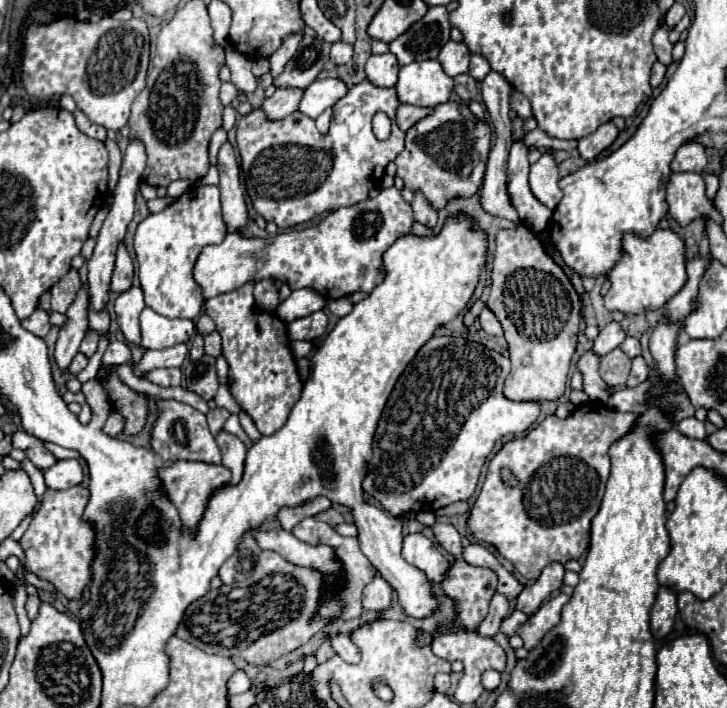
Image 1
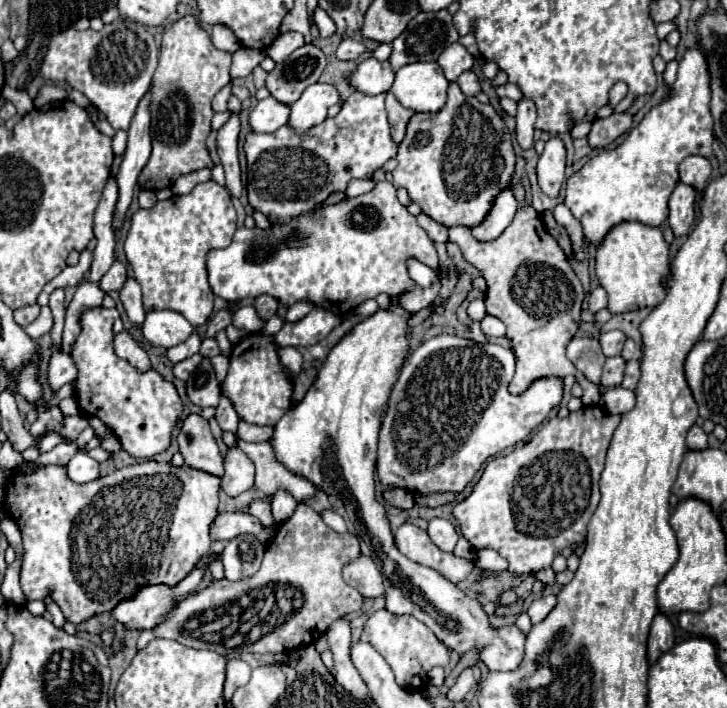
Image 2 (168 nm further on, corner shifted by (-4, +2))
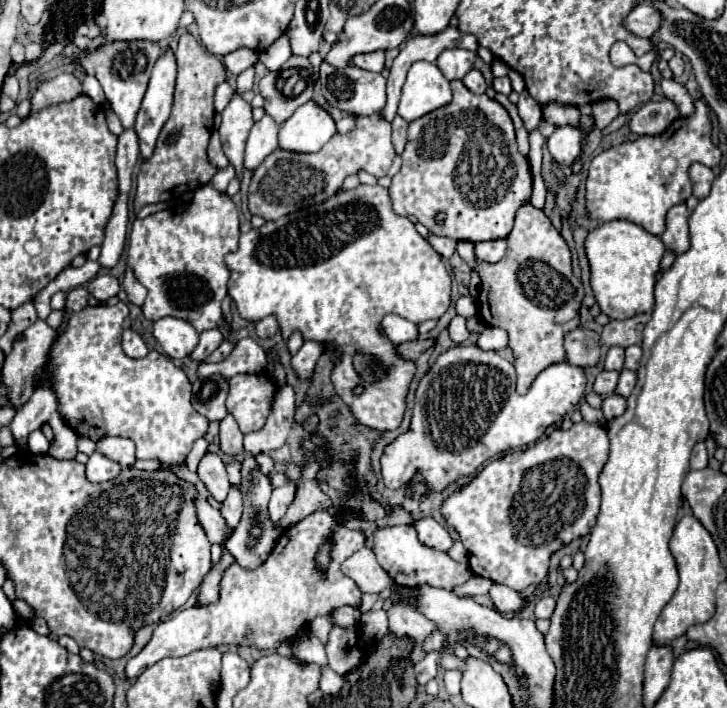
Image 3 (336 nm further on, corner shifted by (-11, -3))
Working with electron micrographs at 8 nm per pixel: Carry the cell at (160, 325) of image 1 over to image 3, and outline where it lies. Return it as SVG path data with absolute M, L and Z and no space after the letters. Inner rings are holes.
M164 317L154 323L154 337L168 357L188 357L198 345L198 331L184 319Z

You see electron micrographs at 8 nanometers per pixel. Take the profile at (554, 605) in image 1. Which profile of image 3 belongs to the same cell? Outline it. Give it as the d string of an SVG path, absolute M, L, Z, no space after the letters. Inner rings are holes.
M542 597L538 603L536 603L536 617L538 619L550 619L552 613L554 613L554 607L556 607L556 599L554 597Z

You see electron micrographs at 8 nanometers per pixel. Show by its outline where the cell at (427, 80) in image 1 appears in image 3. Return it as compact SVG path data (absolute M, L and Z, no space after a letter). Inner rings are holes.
M418 61L410 67L406 83L402 87L402 99L398 115L406 121L414 121L430 111L436 111L452 101L450 81L442 75L436 63Z

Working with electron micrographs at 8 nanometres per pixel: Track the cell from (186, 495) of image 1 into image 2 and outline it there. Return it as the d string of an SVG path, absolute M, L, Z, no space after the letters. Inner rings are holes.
M157 460L137 462L131 466L113 470L107 476L101 476L101 478L97 478L93 482L85 482L85 484L71 482L65 466L53 466L53 464L41 466L41 468L35 468L33 472L27 472L27 474L21 470L13 470L11 478L7 478L7 484L5 484L3 506L9 514L9 518L17 522L17 526L21 530L21 538L23 538L23 564L21 564L21 580L19 580L23 594L27 596L27 600L45 600L45 596L49 596L61 608L65 620L77 626L77 624L81 624L97 614L111 612L119 602L135 596L135 592L143 586L151 586L151 584L175 586L179 580L183 580L195 568L195 564L201 560L201 556L209 554L209 548L211 548L209 528L213 524L213 516L217 516L219 484L221 484L221 478L209 476L201 470L193 470L187 464L183 464L181 468L175 468L169 462L157 462Z

